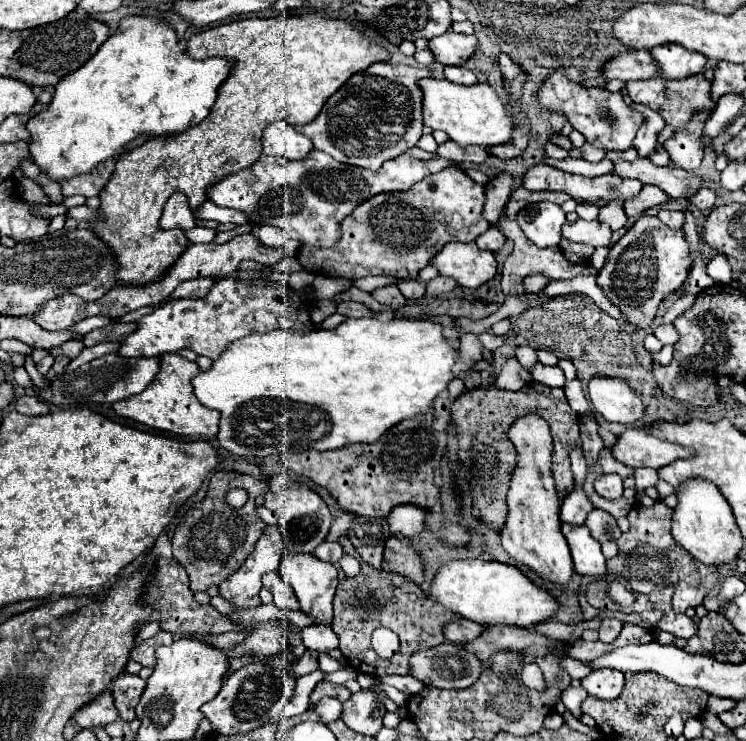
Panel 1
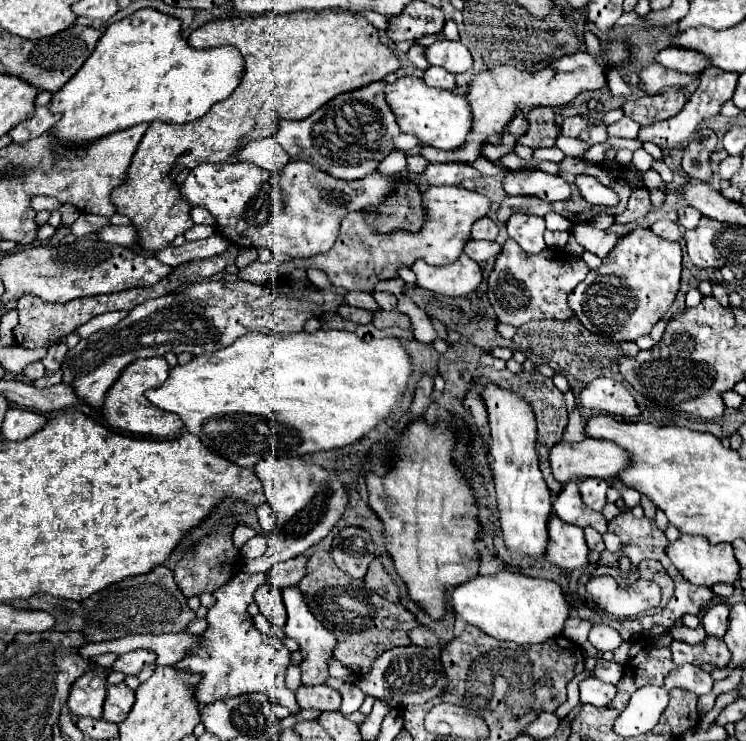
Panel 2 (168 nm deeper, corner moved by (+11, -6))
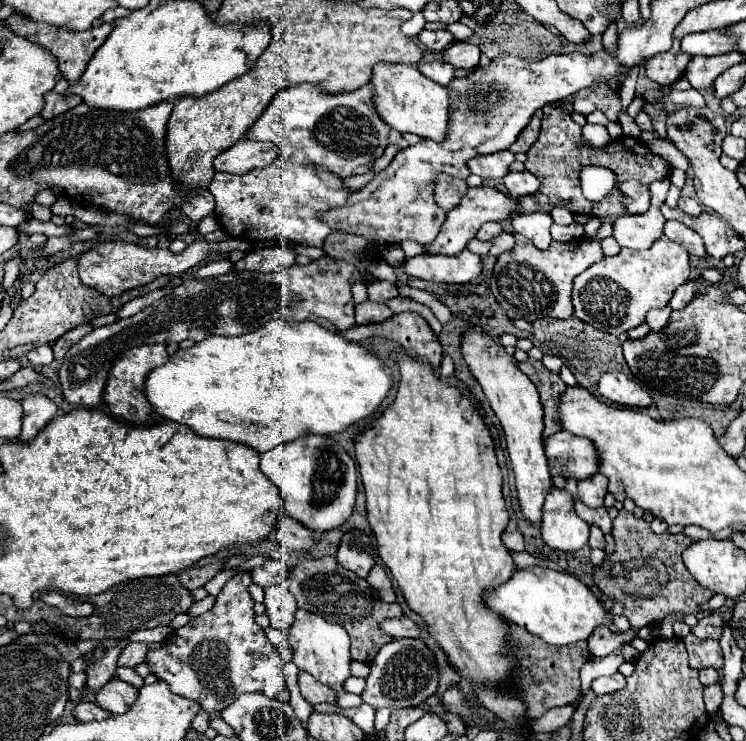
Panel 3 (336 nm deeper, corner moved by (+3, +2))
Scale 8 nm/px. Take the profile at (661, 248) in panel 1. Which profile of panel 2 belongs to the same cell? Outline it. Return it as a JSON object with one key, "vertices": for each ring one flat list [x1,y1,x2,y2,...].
{"vertices":[[634,228,618,240,598,270,590,270,568,296,576,318,594,334,626,342,650,334,652,326,668,312,680,286,682,248,678,242,656,236,650,228]]}

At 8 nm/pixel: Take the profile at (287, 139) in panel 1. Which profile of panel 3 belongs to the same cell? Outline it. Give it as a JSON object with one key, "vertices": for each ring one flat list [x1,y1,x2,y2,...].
{"vertices":[[242,138,214,158,214,170,228,174,246,174,254,168,270,166,276,158,278,152,274,144,270,144,266,150,266,142,254,142]]}

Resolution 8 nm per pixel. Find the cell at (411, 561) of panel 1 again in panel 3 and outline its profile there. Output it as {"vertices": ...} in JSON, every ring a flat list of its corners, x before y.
{"vertices":[[376,564,376,566,370,570,370,574,368,574,366,580,368,580,368,584,372,584,372,588,378,592,380,600,384,600,384,602,396,602,394,588,392,588,392,584,390,584,390,580,388,580,388,576,386,576,386,572,384,572,384,568,382,568,380,564]]}

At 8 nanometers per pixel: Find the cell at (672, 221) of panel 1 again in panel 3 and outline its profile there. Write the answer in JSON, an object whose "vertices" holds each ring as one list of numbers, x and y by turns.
{"vertices":[[676,220,666,222,664,234,666,234,672,242,680,244,682,248,686,248,688,254,694,254,694,256,698,256,698,258,704,258,704,256,706,256,706,248,704,248,702,238,700,238,694,230,690,230,688,226,684,226,682,222,676,222]]}

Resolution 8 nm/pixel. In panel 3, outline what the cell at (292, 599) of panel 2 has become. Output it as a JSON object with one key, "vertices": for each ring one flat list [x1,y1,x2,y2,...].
{"vertices":[[298,610,296,612,296,620,290,628,290,632,286,634,288,638,288,646,290,650,294,650,294,656,292,656,292,662,312,674,318,682,330,686,332,690,336,690,336,702,342,706,342,708,352,708,352,706,358,706,362,704,362,698,356,694,348,694,344,692,343,683,351,676,350,664,352,662,352,656,350,654,350,638,346,634,344,628,336,626,336,624,328,624,322,616,316,616,316,614,310,614,306,610]]}

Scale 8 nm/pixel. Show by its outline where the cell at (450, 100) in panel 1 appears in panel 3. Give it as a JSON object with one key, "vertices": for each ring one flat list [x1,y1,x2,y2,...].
{"vertices":[[376,64,372,68,372,80,370,84,374,86,374,96,372,102,376,104,378,116,398,132,412,132,420,138,430,138,430,140,444,140,446,134,446,98,448,90,426,76,422,76,416,66,406,66,406,64]]}

